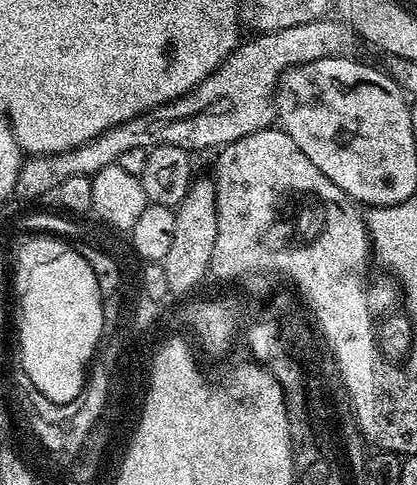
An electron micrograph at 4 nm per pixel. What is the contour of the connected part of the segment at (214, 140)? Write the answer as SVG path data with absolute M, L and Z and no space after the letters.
M323 17L304 25L292 25L292 29L255 34L255 39L250 39L247 43L246 40L239 42L238 48L212 74L204 77L181 99L153 107L71 151L27 158L19 173L17 190L26 195L53 192L58 183L64 181L64 177L93 177L100 169L116 163L128 149L176 145L185 151L197 153L206 151L209 147L221 149L232 141L240 141L240 137L267 130L276 119L275 91L278 78L286 70L318 58L350 57L355 54L353 51L360 45L358 35L349 23L330 18Z

